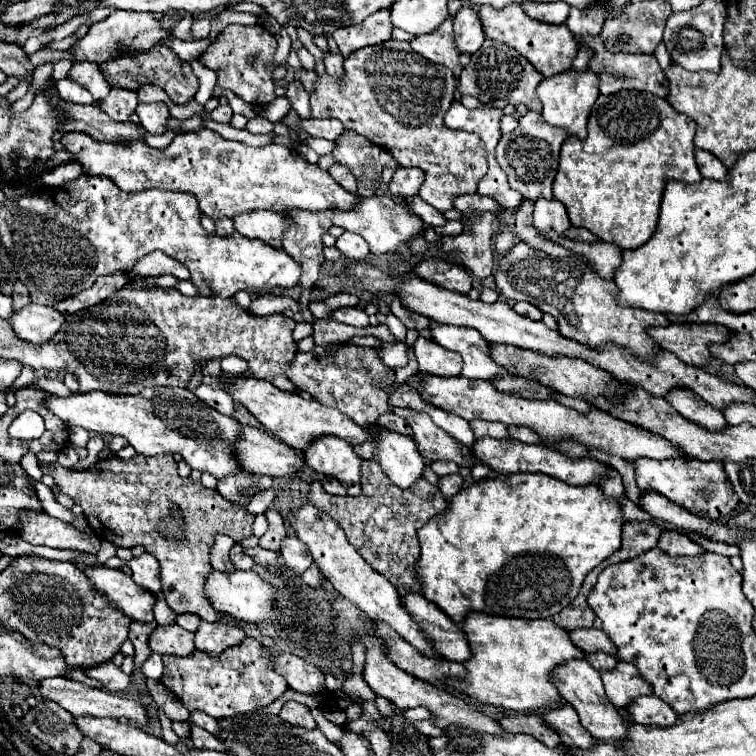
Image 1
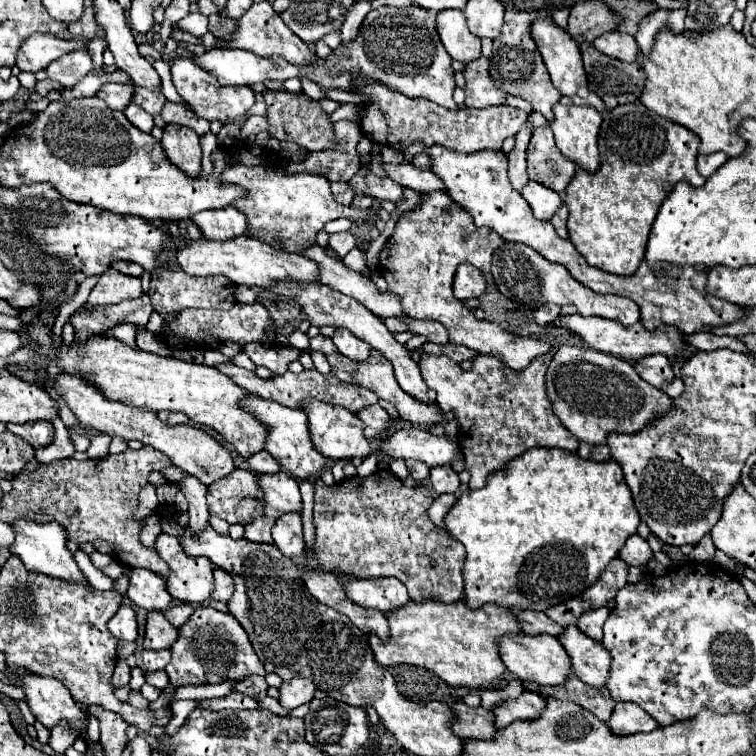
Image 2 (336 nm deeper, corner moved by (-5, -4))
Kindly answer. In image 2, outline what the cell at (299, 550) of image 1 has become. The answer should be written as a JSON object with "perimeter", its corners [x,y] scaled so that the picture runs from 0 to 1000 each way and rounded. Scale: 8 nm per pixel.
{"perimeter":[[[376,680],[370,688],[365,688],[365,693],[360,698],[360,712],[376,735],[381,735],[381,738],[399,735],[402,712],[399,712],[397,680]]]}

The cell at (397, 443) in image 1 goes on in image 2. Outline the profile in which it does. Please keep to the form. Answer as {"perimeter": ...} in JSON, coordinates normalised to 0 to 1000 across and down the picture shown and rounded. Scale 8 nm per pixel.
{"perimeter":[[[405,529],[402,534],[405,548],[407,548],[407,561],[410,561],[410,574],[413,585],[421,598],[439,608],[466,608],[466,606],[484,606],[489,603],[492,593],[489,585],[481,577],[481,561],[474,556],[471,548],[458,545],[455,540],[439,537],[439,534],[426,534],[421,529]]]}

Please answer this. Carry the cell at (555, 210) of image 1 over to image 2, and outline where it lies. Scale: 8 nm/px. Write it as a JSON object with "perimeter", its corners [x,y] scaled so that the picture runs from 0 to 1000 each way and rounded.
{"perimeter":[[[698,241],[690,251],[690,259],[701,270],[701,275],[712,291],[730,291],[733,280],[738,280],[738,275],[743,272],[741,257],[735,257],[733,251],[722,249],[712,241]]]}

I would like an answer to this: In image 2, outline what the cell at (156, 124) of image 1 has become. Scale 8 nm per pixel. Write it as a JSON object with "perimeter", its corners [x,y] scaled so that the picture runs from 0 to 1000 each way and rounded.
{"perimeter":[[[220,167],[217,180],[214,180],[214,193],[225,209],[225,214],[249,233],[262,233],[265,230],[265,183],[259,175],[251,175],[251,169],[230,169]]]}

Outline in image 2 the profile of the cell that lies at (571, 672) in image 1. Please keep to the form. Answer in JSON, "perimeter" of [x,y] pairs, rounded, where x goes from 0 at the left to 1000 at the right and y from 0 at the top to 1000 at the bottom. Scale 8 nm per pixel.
{"perimeter":[[[675,839],[675,841],[667,841],[661,849],[661,868],[664,868],[664,876],[669,878],[669,884],[690,902],[706,902],[714,907],[741,907],[757,892],[751,862],[746,862],[741,847],[728,839],[714,839],[714,841],[698,841],[698,839],[680,839],[677,841]]]}

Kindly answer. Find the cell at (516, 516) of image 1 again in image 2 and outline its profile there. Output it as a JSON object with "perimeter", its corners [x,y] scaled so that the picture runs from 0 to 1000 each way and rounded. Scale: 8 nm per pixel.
{"perimeter":[[[706,593],[693,598],[690,603],[685,603],[683,608],[677,608],[672,614],[672,619],[667,619],[664,624],[653,624],[651,630],[646,630],[646,638],[638,648],[619,648],[614,651],[603,667],[598,669],[598,675],[590,680],[587,685],[590,693],[590,704],[595,706],[598,714],[606,714],[614,720],[616,725],[616,741],[614,741],[614,751],[611,751],[611,762],[614,762],[614,796],[630,807],[643,796],[675,804],[675,807],[712,807],[720,810],[722,804],[730,804],[735,799],[743,799],[759,788],[767,788],[775,778],[780,778],[791,762],[796,759],[796,754],[802,754],[802,749],[807,746],[807,741],[812,741],[823,725],[823,720],[831,714],[831,709],[836,709],[847,693],[847,683],[839,672],[839,661],[836,653],[828,643],[823,619],[817,611],[804,608],[804,611],[783,611],[783,608],[770,608],[762,598],[751,598],[751,595],[741,595],[741,593]]]}

